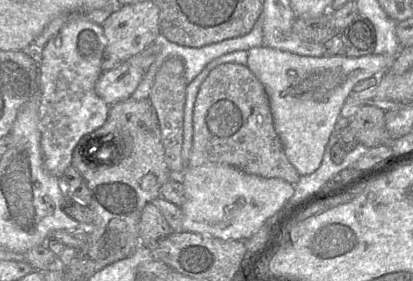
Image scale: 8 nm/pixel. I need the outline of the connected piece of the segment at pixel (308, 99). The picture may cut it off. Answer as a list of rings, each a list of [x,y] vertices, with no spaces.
[[[267,46],[251,48],[247,67],[262,83],[269,98],[275,130],[289,162],[301,176],[320,166],[326,145],[353,87],[361,80],[389,70],[396,56],[309,57]]]

